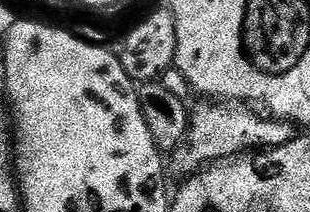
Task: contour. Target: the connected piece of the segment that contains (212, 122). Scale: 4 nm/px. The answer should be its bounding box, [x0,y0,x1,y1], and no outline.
[169,103,293,175]

